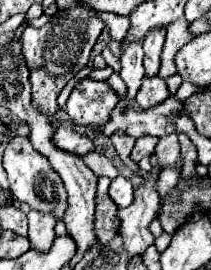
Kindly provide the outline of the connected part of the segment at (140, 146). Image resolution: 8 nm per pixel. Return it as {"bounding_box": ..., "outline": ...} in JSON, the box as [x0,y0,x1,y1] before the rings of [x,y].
{"bounding_box":[130,135,158,163],"outline":[[[148,135],[138,137],[138,139],[136,139],[136,145],[134,145],[132,153],[130,153],[130,159],[132,159],[134,163],[140,163],[144,157],[152,157],[156,143],[158,143],[158,137],[148,137]]]}

